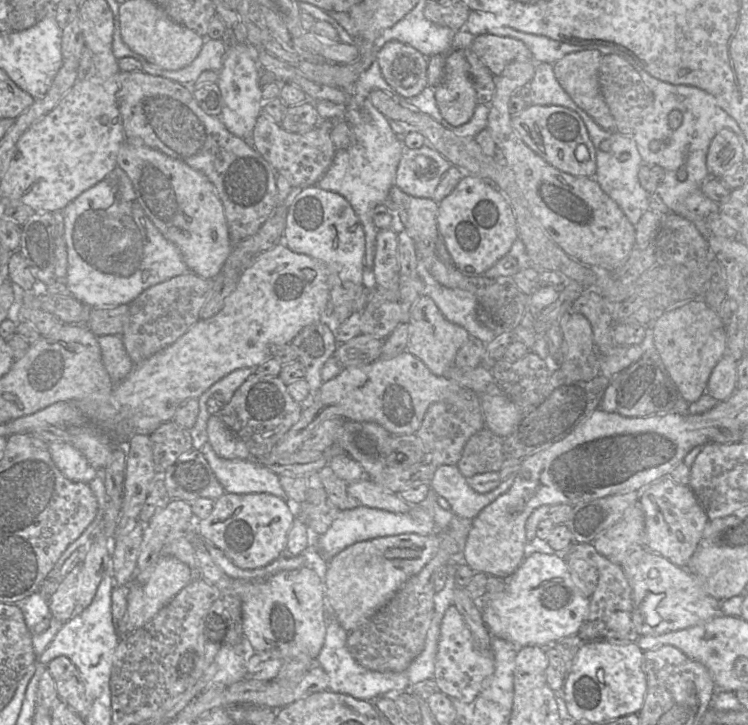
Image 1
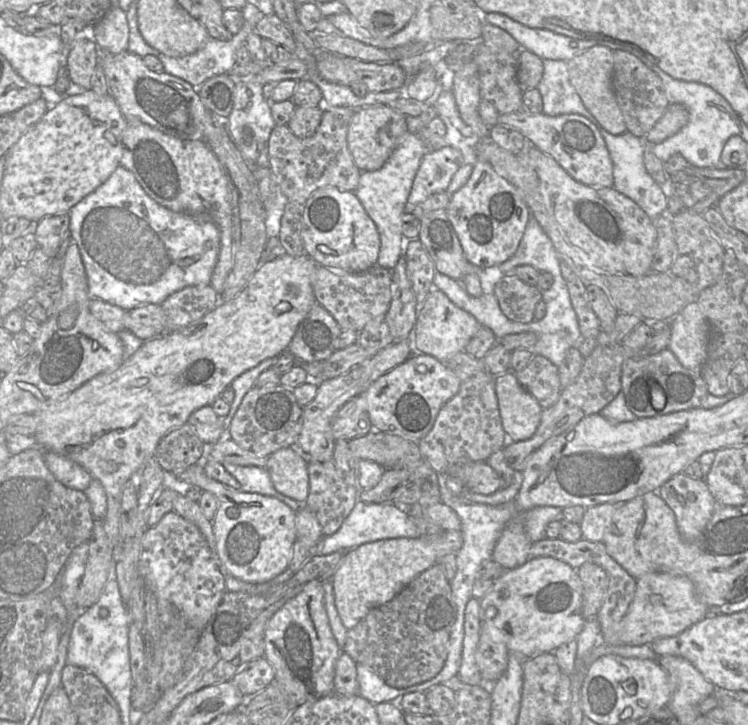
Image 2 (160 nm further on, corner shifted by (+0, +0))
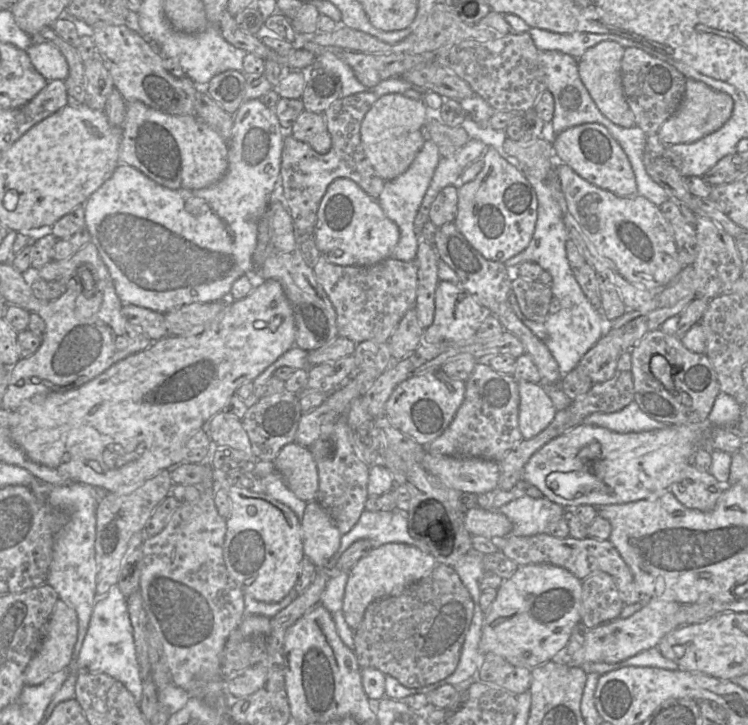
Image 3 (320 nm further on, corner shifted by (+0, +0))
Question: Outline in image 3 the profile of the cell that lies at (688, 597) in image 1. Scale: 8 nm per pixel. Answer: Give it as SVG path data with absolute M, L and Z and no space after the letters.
M650 599L639 611L627 618L617 618L589 629L583 647L572 656L567 655L564 649L552 660L561 660L573 667L582 667L589 662L618 663L642 651L657 647L665 635L677 628L676 613L681 605L677 602Z

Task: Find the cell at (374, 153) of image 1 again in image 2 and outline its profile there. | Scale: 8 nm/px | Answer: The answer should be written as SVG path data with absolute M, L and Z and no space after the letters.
M407 132L385 164L378 170L362 172L354 194L375 223L380 236L380 251L376 265L392 269L404 256L407 239L402 233L402 215L413 185L415 175L425 153L423 142L416 134Z

